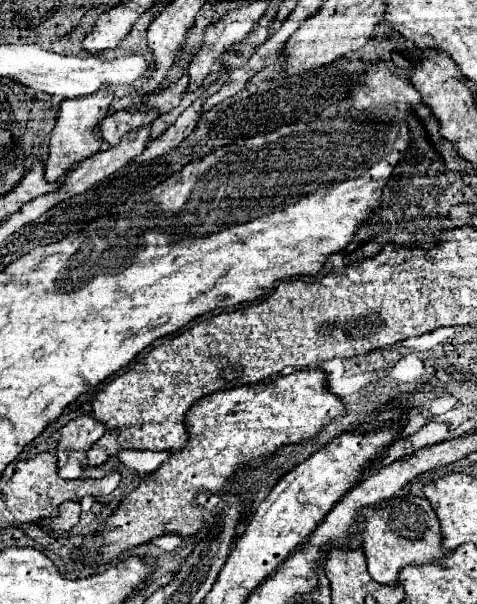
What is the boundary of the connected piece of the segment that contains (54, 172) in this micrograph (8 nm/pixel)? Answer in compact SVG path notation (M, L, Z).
M102 87L94 95L88 95L82 99L64 99L62 101L60 111L58 111L58 119L56 119L56 127L52 131L50 153L48 153L48 161L46 161L44 177L48 179L48 183L56 183L60 177L64 177L64 173L74 163L80 163L80 161L96 155L104 147L104 141L98 133L98 127L100 127L100 121L108 115L108 105L110 105L112 97L114 97L114 91L108 87Z

